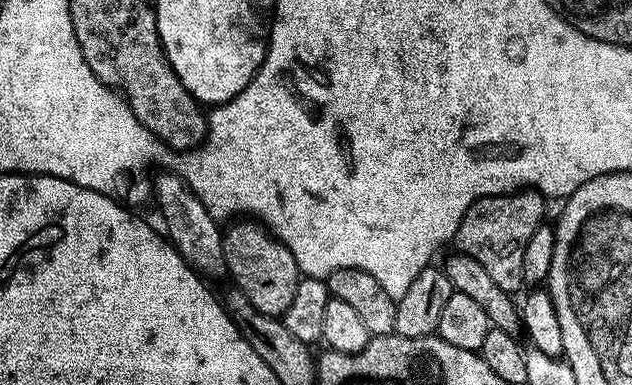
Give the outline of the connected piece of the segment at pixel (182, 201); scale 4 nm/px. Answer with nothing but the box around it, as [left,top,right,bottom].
[152,173,227,276]

